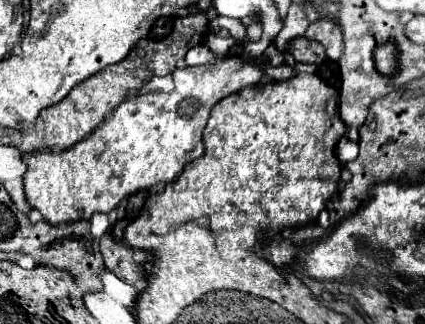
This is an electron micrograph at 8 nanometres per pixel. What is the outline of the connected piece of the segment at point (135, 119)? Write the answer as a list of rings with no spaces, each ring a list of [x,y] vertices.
[[[230,55],[208,65],[176,69],[172,73],[176,85],[172,93],[132,95],[126,101],[122,101],[122,105],[118,105],[118,109],[88,139],[76,143],[74,147],[60,153],[42,151],[42,153],[26,155],[28,171],[24,175],[24,187],[26,187],[28,203],[34,209],[38,209],[44,215],[44,219],[52,225],[70,223],[70,221],[88,221],[88,217],[94,213],[110,213],[124,197],[136,191],[150,189],[158,183],[174,181],[186,163],[204,155],[202,131],[206,127],[210,109],[220,99],[244,87],[258,85],[262,75],[264,69],[256,65],[256,59],[252,63],[252,59],[244,59],[242,55]]]

